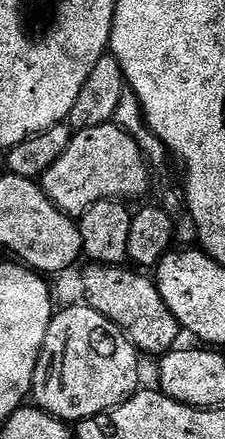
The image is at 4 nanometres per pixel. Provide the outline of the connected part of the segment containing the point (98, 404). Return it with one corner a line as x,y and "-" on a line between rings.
87,306
80,308
64,308
55,313
46,330
46,342
40,351
40,357
34,370
32,379
31,399
35,407
42,408
51,416
57,416
65,422
79,422
97,416
100,412
109,412
114,406
118,406
123,400
127,400
141,387
140,384
140,360
141,353
136,347
98,310

